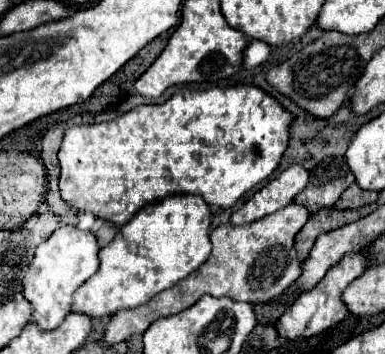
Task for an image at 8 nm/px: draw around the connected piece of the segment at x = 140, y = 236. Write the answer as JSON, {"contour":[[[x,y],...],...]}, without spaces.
{"contour":[[[167,195],[157,203],[145,205],[143,211],[137,211],[137,215],[119,229],[115,239],[99,251],[99,271],[75,291],[71,311],[105,317],[147,303],[153,295],[187,277],[209,257],[209,229],[211,211],[199,195]]]}

